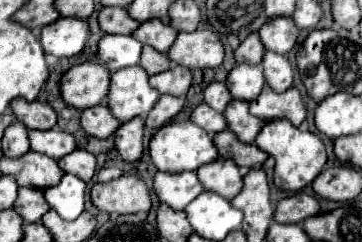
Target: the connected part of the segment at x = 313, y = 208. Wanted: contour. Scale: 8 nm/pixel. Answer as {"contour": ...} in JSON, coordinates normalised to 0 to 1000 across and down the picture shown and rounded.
{"contour":[[[823,798],[823,806],[785,814],[768,831],[757,913],[762,921],[829,921],[845,897],[862,897],[878,880],[884,880],[884,847],[878,847],[873,814],[856,814],[845,798]]]}

